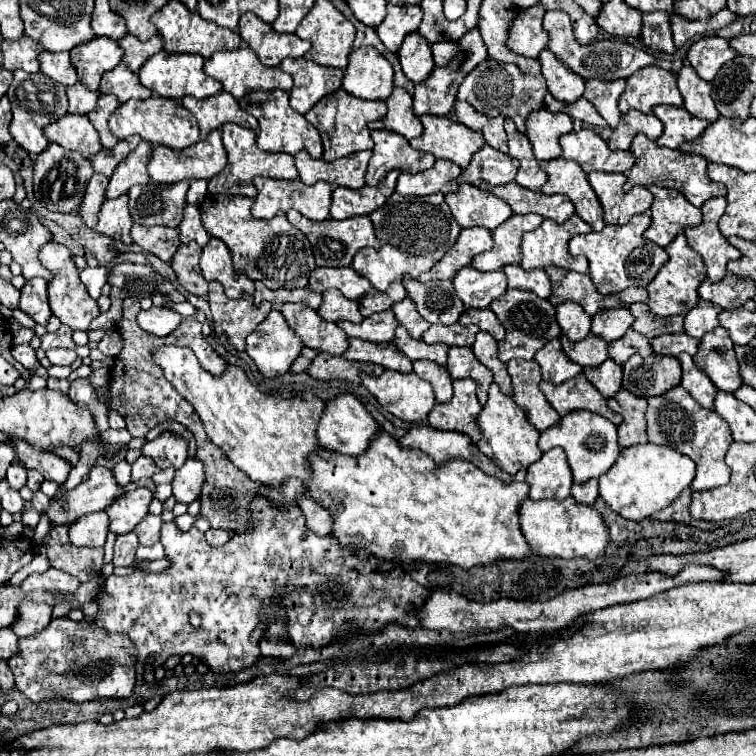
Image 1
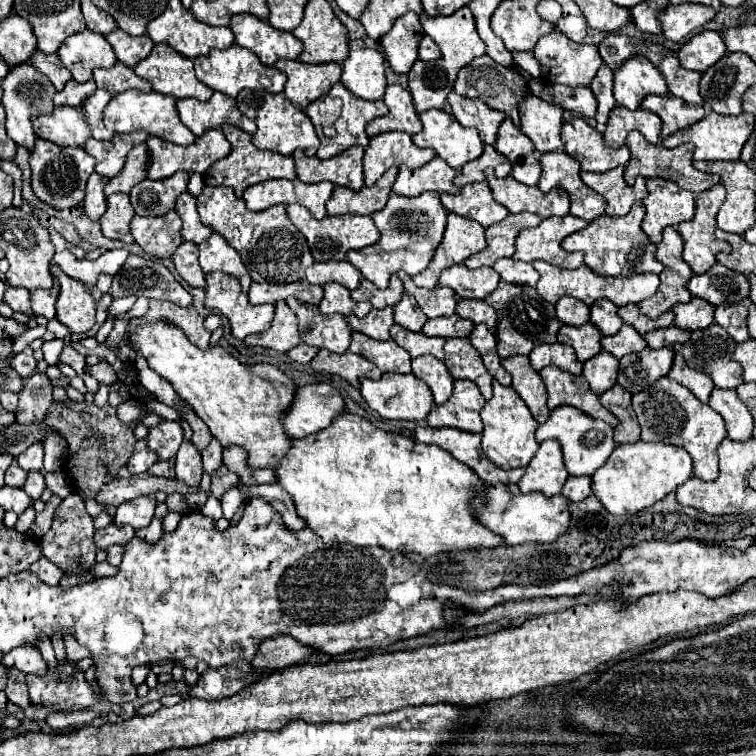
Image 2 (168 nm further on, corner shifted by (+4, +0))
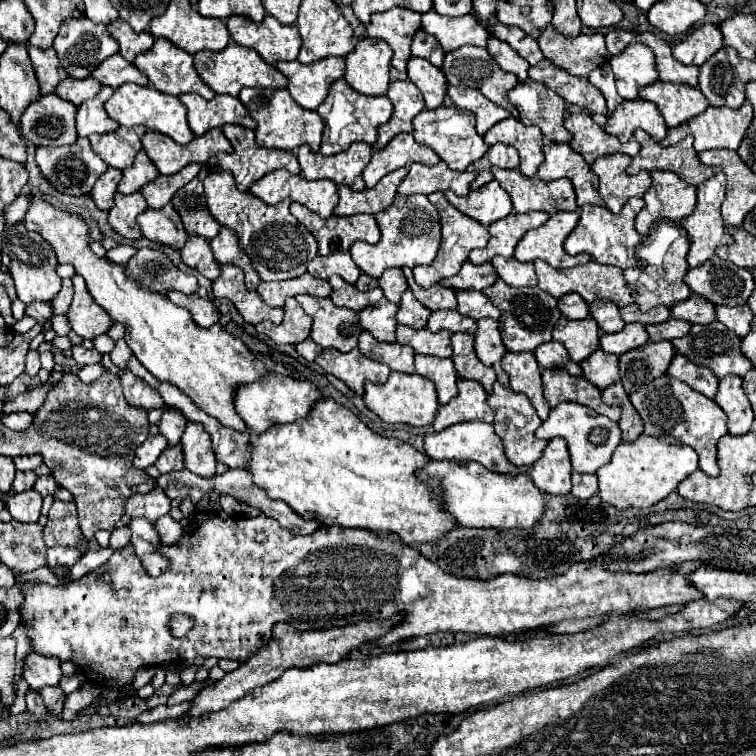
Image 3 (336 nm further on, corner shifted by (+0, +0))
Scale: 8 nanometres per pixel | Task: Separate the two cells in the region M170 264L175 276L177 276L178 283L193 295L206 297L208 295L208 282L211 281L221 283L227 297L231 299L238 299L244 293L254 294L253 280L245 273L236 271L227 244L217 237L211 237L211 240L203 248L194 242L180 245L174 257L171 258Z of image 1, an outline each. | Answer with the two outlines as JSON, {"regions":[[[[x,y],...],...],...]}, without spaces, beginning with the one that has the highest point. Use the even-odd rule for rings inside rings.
{"regions":[[[[217,237],[202,248],[200,270],[207,282],[221,283],[227,297],[240,298],[241,294],[254,294],[254,282],[245,273],[236,271],[231,260],[231,252],[227,244]]],[[[190,242],[179,246],[179,249],[171,258],[175,276],[178,283],[188,292],[199,297],[208,295],[208,282],[200,270],[200,256],[202,247],[197,243]]]]}

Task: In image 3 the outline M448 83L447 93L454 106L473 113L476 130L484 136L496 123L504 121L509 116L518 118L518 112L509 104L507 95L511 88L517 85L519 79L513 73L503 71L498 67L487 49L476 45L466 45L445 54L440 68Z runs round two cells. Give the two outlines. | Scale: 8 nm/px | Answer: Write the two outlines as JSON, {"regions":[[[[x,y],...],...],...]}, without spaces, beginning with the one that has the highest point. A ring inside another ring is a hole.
{"regions":[[[[466,45],[459,49],[448,51],[445,54],[440,70],[446,78],[448,86],[476,88],[482,91],[482,95],[489,99],[489,102],[493,102],[503,109],[508,109],[511,112],[511,116],[518,118],[518,112],[513,105],[509,104],[507,95],[510,89],[517,85],[519,79],[515,74],[503,71],[501,67],[498,67],[497,61],[487,52],[486,48],[476,45]]],[[[448,86],[447,93],[451,97],[454,106],[473,113],[476,122],[476,130],[484,136],[496,123],[504,121],[511,116],[508,109],[498,107],[482,95],[482,91],[476,88],[464,86]]]]}

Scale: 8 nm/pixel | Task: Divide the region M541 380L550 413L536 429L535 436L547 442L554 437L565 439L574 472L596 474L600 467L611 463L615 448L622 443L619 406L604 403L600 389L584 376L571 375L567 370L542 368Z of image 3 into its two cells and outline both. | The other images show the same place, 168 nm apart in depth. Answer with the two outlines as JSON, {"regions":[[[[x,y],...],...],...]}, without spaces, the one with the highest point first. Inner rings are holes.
{"regions":[[[[542,368],[541,380],[543,397],[550,408],[564,402],[580,403],[593,412],[619,422],[619,406],[604,403],[601,390],[584,376],[571,375],[567,370]]],[[[564,402],[550,408],[547,418],[536,429],[535,436],[549,442],[554,437],[561,437],[567,442],[574,472],[596,474],[597,470],[611,463],[615,448],[622,443],[622,432],[618,422],[593,412],[580,403]]]]}

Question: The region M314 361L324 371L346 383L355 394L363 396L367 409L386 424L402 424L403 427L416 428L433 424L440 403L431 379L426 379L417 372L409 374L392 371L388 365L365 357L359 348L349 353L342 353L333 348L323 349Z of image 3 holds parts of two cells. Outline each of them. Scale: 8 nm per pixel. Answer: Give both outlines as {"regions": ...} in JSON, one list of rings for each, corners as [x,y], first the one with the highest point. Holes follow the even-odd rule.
{"regions":[[[[333,348],[323,349],[314,361],[324,371],[346,383],[347,387],[359,396],[364,395],[364,386],[367,382],[385,383],[392,373],[388,365],[365,357],[359,348],[349,353],[342,353]]],[[[392,371],[385,383],[367,382],[364,386],[363,399],[367,409],[381,421],[386,424],[402,424],[403,427],[423,428],[432,425],[440,407],[435,384],[417,372],[409,374]]]]}

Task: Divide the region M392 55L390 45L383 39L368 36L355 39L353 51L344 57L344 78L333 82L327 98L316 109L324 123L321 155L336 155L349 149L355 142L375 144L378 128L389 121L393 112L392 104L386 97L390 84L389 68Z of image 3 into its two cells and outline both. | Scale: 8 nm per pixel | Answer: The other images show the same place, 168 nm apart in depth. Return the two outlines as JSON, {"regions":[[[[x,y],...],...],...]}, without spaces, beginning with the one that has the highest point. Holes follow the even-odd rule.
{"regions":[[[[368,36],[355,39],[353,51],[344,57],[345,81],[364,95],[386,95],[390,84],[392,55],[390,45],[383,39]]],[[[344,78],[337,79],[331,85],[327,98],[316,109],[324,123],[323,138],[320,145],[321,155],[332,156],[349,149],[355,142],[374,145],[378,136],[378,128],[387,123],[392,115],[393,107],[386,95],[369,96],[352,89]]]]}

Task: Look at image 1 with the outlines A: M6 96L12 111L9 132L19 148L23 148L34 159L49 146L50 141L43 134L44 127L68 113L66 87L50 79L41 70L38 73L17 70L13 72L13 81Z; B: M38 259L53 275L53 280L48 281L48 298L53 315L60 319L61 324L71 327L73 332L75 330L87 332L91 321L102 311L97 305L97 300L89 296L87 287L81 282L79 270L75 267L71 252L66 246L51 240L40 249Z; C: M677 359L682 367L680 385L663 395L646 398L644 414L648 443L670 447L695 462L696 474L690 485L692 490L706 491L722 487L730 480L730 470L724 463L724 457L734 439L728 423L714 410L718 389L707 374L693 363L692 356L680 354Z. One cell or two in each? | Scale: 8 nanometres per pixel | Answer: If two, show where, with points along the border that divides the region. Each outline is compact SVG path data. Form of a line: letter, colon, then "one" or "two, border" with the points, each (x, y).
A: one
B: one
C: two, border (679, 385), (703, 407), (713, 409)

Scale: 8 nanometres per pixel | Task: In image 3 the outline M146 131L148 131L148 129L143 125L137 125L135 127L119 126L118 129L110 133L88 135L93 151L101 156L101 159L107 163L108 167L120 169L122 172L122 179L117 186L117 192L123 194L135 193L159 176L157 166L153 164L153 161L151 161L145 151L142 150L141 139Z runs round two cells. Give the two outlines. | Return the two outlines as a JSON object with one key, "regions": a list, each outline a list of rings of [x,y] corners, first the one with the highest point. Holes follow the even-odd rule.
{"regions":[[[[143,125],[135,127],[119,126],[118,129],[104,134],[91,134],[88,139],[97,155],[114,169],[127,169],[133,166],[134,159],[142,151],[141,139],[146,129]]],[[[144,150],[137,153],[133,166],[123,169],[122,179],[117,186],[117,192],[130,194],[140,191],[159,176],[157,166],[149,159]]]]}

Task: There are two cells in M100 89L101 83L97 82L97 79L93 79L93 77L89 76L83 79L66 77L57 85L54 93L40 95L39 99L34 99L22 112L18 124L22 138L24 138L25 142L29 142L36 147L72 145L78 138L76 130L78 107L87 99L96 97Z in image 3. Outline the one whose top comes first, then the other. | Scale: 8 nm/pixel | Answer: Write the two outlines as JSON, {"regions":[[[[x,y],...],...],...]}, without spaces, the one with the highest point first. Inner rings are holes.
{"regions":[[[[66,77],[56,87],[56,95],[61,99],[70,101],[73,105],[80,107],[87,99],[93,99],[101,89],[101,83],[93,77],[86,77],[83,79],[75,79],[73,77]]],[[[56,93],[40,95],[26,107],[18,124],[22,138],[36,147],[72,145],[77,140],[78,107]]]]}

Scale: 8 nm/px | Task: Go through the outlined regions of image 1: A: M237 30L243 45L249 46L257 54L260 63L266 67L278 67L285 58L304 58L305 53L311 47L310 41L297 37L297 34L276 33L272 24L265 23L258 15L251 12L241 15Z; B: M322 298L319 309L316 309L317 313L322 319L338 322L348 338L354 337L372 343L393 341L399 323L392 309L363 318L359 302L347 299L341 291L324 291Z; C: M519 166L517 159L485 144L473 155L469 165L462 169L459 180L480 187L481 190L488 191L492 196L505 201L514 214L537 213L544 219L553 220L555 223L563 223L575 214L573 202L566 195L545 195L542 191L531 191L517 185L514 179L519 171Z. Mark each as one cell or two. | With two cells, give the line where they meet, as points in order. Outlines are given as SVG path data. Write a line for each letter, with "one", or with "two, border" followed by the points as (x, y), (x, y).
A: one
B: two, border (363, 319), (359, 322), (352, 322), (346, 319), (337, 321)
C: two, border (513, 182), (491, 184), (484, 181), (478, 186)

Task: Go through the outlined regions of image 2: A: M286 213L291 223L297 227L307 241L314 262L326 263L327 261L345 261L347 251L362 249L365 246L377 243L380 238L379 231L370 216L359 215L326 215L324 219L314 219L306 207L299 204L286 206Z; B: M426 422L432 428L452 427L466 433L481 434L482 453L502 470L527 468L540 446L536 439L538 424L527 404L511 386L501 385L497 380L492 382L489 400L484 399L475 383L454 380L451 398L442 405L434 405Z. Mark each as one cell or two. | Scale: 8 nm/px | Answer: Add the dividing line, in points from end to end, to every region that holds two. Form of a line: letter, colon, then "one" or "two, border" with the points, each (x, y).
A: one
B: two, border (486, 400), (479, 413), (483, 425), (481, 433)

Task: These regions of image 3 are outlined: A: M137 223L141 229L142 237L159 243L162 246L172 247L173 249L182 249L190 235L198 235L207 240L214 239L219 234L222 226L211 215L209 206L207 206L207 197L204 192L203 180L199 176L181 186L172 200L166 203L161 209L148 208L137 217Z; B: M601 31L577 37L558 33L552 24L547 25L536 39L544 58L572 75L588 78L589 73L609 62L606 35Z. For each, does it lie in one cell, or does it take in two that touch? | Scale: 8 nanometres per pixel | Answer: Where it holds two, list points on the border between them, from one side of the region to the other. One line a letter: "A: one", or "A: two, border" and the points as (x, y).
A: two, border (171, 202), (180, 219), (188, 235)
B: one

